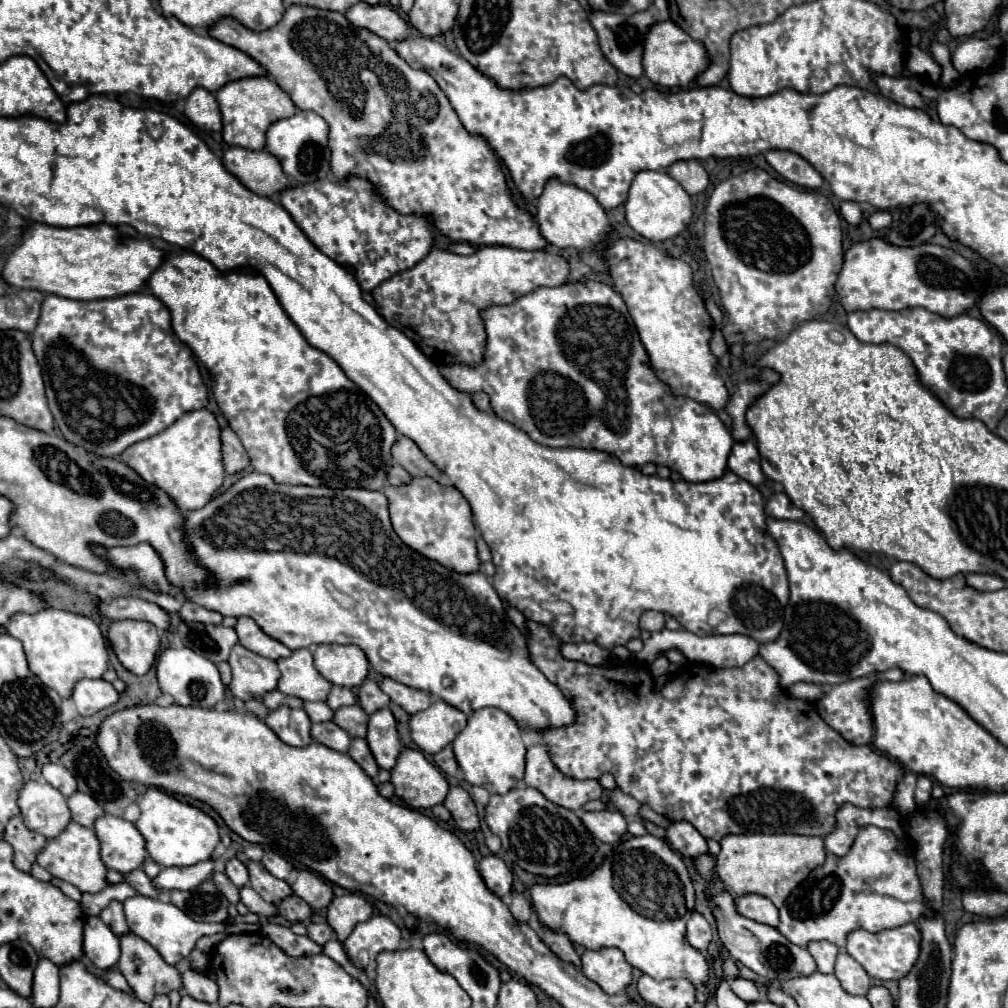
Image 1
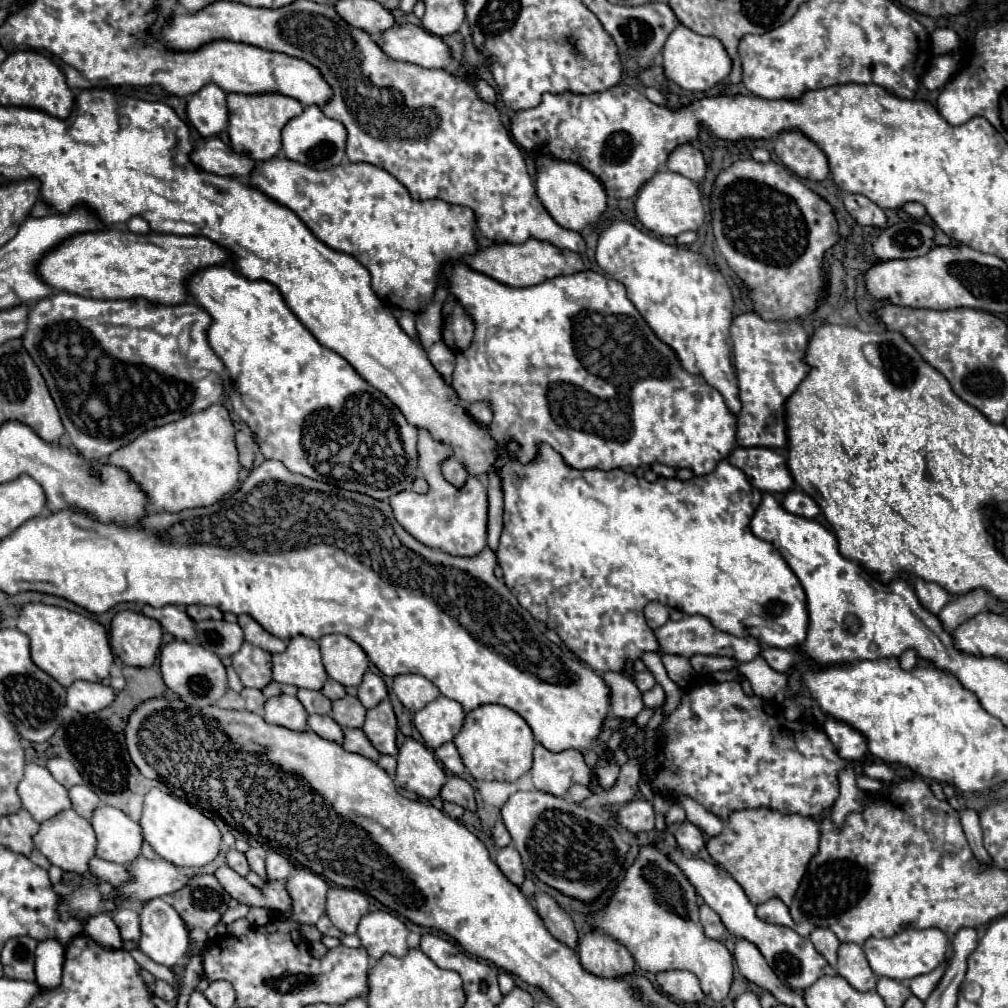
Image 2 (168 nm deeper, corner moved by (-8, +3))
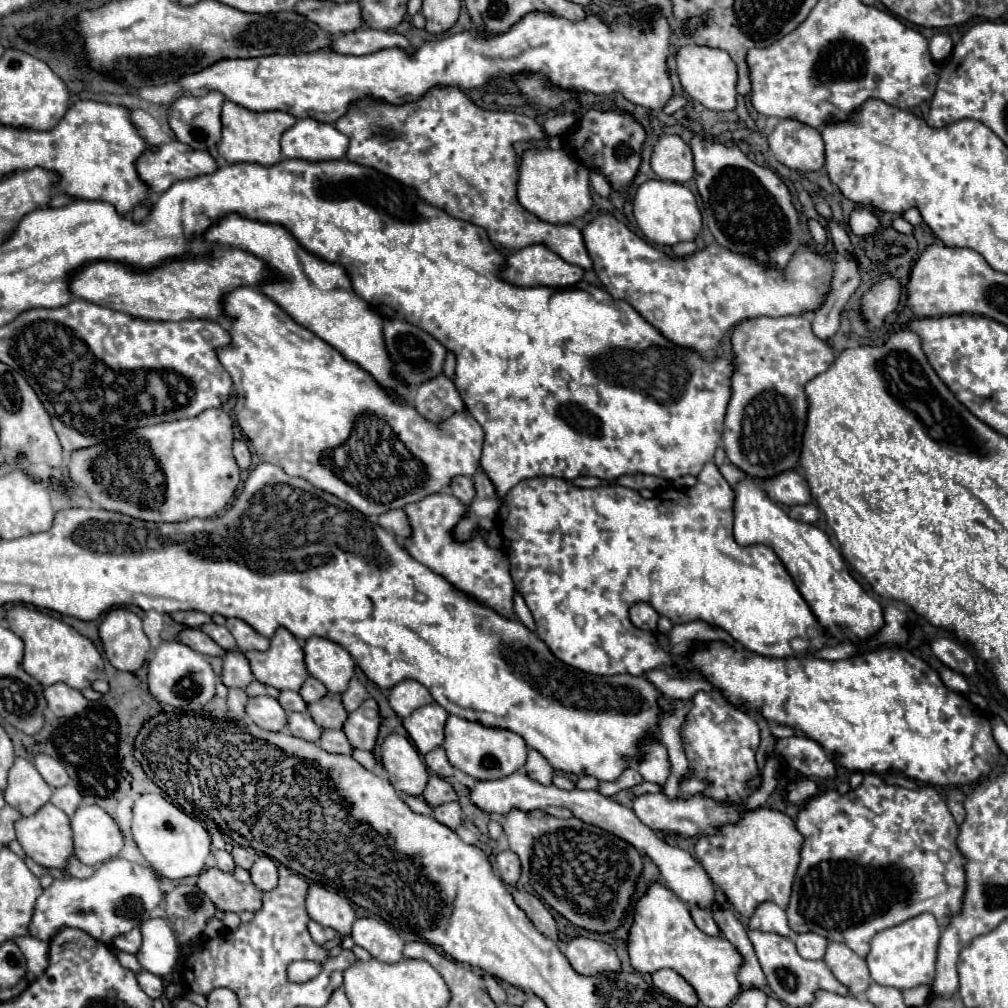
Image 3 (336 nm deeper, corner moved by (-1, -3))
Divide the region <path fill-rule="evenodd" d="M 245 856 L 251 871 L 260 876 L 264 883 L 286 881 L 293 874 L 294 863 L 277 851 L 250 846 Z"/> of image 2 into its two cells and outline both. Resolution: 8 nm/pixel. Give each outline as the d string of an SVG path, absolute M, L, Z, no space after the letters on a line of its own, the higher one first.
M263 846L249 847L245 853L246 859L248 860L248 866L253 873L256 873L264 883L269 883L271 880L268 878L266 871L267 850Z
M267 850L265 862L268 878L272 881L286 881L293 874L294 863L277 851Z

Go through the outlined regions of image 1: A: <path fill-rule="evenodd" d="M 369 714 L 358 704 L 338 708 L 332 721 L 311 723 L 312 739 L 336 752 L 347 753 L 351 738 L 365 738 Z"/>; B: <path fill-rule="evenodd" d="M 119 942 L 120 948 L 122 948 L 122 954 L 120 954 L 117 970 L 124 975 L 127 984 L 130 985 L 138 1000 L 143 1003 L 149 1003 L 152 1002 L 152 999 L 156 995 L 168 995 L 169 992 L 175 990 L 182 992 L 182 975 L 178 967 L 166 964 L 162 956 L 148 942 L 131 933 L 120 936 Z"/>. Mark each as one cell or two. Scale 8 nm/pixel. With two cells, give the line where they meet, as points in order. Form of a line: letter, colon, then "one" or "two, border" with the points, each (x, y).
A: two, border (330, 721), (341, 727), (351, 737)
B: one

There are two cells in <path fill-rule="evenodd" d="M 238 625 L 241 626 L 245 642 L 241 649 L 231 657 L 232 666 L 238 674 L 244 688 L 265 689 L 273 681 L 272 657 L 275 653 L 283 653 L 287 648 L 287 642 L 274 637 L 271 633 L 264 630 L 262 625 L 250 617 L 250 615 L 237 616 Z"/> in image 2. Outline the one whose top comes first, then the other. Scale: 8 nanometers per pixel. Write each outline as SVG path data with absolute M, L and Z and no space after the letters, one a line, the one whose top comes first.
M243 614L237 616L237 622L242 628L245 642L256 645L260 649L265 649L270 654L283 653L287 648L286 641L268 633L250 615Z
M244 642L241 649L231 657L232 666L238 674L244 688L265 689L273 681L272 675L272 657L273 654L268 653L265 649L260 649L256 645Z

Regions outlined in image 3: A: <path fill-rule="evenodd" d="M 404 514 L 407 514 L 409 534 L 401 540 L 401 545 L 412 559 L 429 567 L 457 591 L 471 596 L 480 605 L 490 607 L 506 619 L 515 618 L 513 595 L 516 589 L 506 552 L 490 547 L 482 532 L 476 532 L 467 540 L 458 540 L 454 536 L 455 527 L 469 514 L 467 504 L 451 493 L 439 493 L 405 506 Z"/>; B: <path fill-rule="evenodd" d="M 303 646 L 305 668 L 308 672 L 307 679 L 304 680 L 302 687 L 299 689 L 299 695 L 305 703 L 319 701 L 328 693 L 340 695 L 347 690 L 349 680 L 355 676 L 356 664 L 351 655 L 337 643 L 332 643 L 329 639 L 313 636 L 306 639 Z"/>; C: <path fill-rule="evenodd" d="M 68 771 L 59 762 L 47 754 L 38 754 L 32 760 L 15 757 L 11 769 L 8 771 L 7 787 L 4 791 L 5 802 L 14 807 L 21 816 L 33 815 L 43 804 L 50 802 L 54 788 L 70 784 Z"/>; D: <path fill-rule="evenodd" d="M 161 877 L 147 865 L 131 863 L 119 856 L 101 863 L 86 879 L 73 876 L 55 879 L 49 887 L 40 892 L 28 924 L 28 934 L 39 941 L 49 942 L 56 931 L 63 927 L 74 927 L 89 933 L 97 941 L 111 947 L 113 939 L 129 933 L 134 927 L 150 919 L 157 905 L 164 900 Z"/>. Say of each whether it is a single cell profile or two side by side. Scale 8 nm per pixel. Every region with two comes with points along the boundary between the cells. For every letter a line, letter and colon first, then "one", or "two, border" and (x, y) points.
A: one
B: two, border (308, 676), (314, 676), (329, 692)
C: two, border (32, 760), (31, 762), (40, 776), (53, 788)
D: one

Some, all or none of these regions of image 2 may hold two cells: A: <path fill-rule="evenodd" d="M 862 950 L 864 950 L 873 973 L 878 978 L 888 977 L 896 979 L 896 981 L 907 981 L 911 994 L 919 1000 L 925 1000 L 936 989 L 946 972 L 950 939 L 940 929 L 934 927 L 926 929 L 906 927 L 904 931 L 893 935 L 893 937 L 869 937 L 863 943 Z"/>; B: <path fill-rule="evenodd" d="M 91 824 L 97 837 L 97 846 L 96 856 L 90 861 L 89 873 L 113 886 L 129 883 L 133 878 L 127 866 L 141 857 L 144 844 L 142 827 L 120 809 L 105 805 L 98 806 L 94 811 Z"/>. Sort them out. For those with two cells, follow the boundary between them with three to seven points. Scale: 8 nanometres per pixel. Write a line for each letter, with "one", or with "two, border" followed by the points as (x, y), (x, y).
A: two, border (947, 959), (932, 970), (914, 976), (907, 981)
B: two, border (96, 856), (111, 861), (126, 866)

